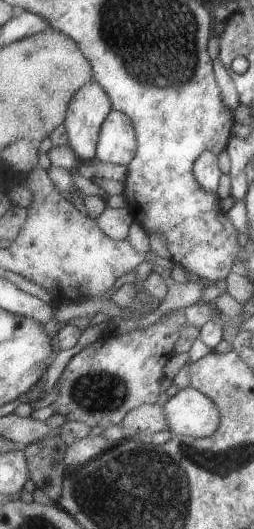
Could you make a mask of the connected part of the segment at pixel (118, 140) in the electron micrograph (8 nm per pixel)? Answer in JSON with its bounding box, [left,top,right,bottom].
[94,110,136,166]

